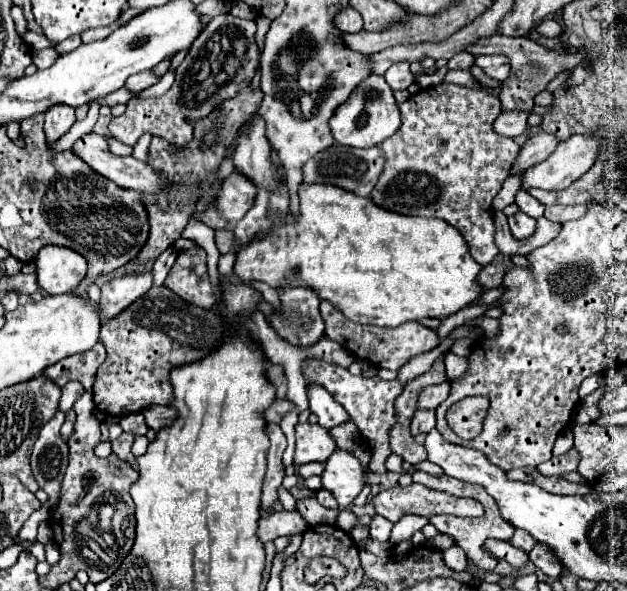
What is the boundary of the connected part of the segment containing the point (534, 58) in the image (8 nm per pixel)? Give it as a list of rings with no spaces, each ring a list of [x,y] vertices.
[[[494,35],[494,37],[486,37],[486,39],[480,39],[478,43],[470,45],[466,49],[468,53],[472,55],[504,55],[508,61],[510,61],[510,77],[508,81],[504,81],[502,85],[502,93],[500,93],[500,101],[502,101],[502,109],[520,109],[520,111],[526,111],[530,113],[528,121],[530,125],[538,125],[542,121],[540,115],[536,115],[532,109],[532,99],[546,89],[546,85],[556,77],[560,75],[562,71],[566,69],[574,69],[578,65],[586,65],[590,61],[590,57],[594,53],[590,51],[572,51],[572,53],[558,53],[554,49],[548,49],[548,47],[542,47],[538,43],[534,43],[532,39],[528,37],[506,37],[506,35]]]

